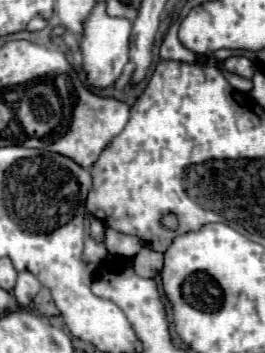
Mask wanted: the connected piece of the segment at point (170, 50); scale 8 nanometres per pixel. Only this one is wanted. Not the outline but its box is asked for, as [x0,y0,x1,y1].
[160,24,196,64]

